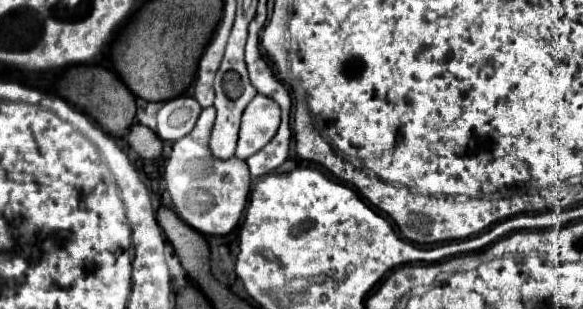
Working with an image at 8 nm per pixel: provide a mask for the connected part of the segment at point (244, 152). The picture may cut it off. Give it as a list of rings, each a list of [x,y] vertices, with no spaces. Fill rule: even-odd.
[[[257,94],[243,112],[235,156],[245,160],[251,154],[259,152],[277,134],[279,122],[281,122],[279,104],[267,96]]]

